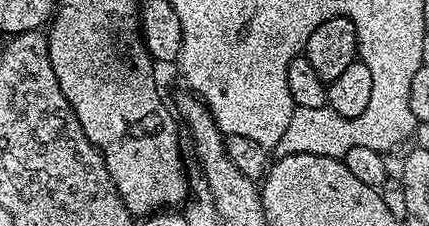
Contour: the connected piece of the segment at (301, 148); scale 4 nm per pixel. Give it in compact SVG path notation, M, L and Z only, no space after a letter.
M379 74L373 75L373 97L361 116L351 118L339 116L330 106L321 108L296 107L289 120L284 136L278 141L282 153L317 154L330 158L342 159L352 148L379 146L379 130L387 130L387 118L411 118L413 108L409 108L409 83L403 82L403 88L379 86Z

